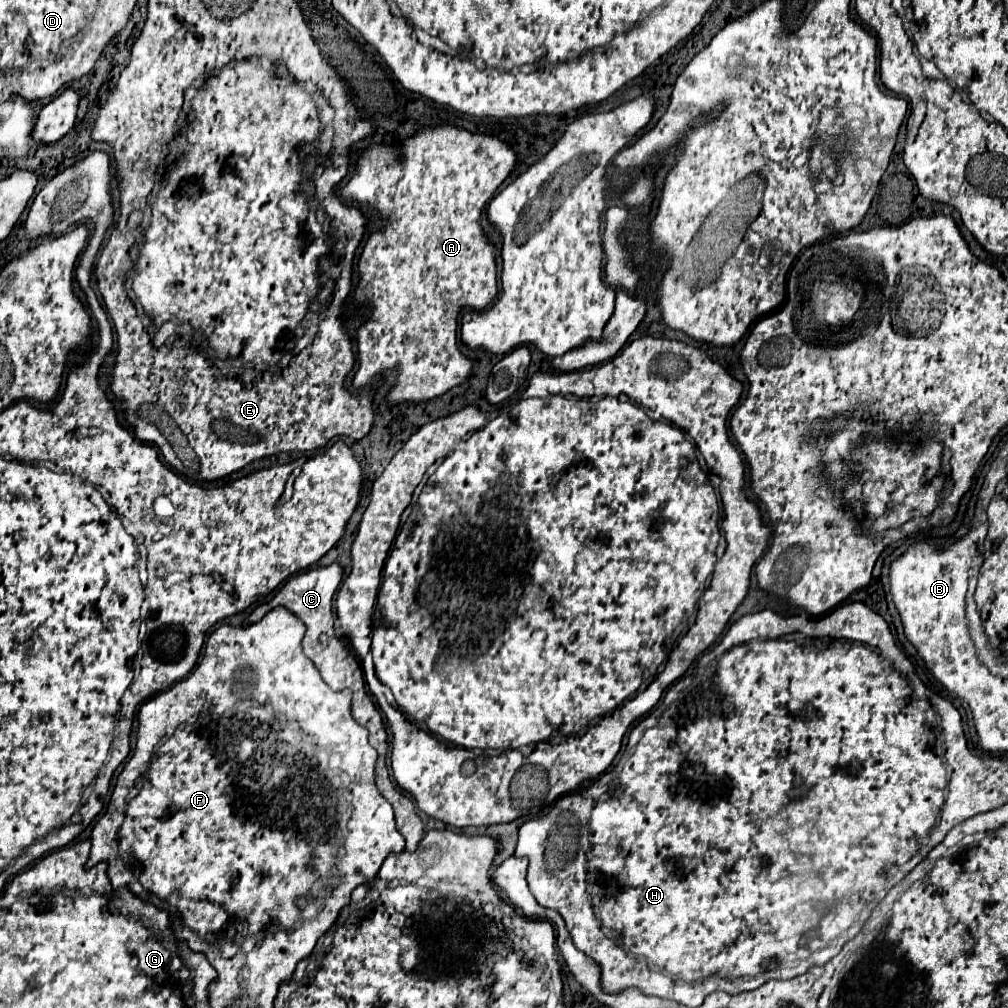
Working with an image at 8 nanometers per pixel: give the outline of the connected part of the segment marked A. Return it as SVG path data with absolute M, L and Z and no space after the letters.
M440 125L440 127L424 127L418 131L418 135L412 135L410 139L406 139L400 147L390 147L390 145L372 145L368 151L362 153L356 173L352 175L352 179L342 187L342 197L344 199L352 199L358 201L362 207L374 207L380 217L386 221L386 227L382 231L376 231L368 237L366 247L362 251L360 257L360 275L362 275L362 283L370 283L372 285L372 315L362 317L362 325L358 329L358 373L354 377L354 387L364 387L368 385L370 379L378 377L378 373L384 373L388 369L398 369L398 385L390 389L388 393L388 401L390 403L400 403L400 401L426 401L432 399L436 395L446 393L448 389L452 389L454 385L460 385L472 371L472 361L468 357L464 357L460 353L458 347L458 333L456 333L456 323L458 323L458 315L462 309L470 307L470 309L484 309L488 307L494 297L498 295L498 281L496 281L496 263L494 263L494 247L486 241L482 227L480 227L480 217L482 217L482 209L490 203L490 199L494 197L496 189L502 185L502 181L508 177L508 173L514 169L516 165L516 153L512 151L510 145L506 145L504 141L492 137L492 135L474 135L468 133L464 129L452 127L452 125Z

